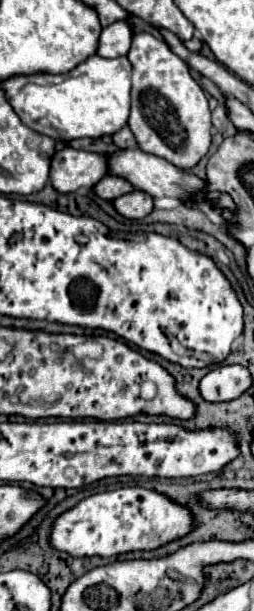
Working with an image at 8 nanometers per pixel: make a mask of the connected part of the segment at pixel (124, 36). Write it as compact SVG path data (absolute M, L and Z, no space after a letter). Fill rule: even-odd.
M115 22L115 24L107 26L101 32L97 54L103 58L125 56L129 52L129 46L131 46L131 36L133 36L133 32L125 22Z

